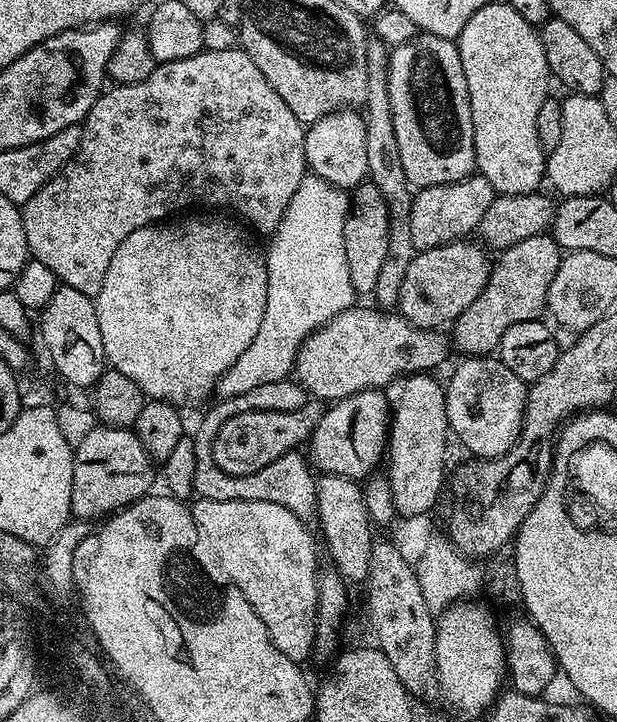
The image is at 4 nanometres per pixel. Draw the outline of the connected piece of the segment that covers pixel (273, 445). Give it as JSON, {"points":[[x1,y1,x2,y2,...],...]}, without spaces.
{"points":[[310,398,298,410,289,412,275,412,274,410,254,410,234,414,226,422,222,422,220,433,212,443,212,457,214,462,226,474,231,476,249,476,262,466,270,466,282,454,299,449,300,443,311,437,312,431,324,417,325,405,321,401]]}

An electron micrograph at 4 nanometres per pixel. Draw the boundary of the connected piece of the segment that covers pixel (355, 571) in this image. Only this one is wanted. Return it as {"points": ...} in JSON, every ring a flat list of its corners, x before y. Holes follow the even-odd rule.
{"points":[[321,475,316,482,316,511,320,516,322,544,328,547,332,558,331,567,340,573,340,577,349,585,367,581,370,570,370,554,374,543,373,525,364,501,364,488,349,476],[324,535,324,540,323,536]]}

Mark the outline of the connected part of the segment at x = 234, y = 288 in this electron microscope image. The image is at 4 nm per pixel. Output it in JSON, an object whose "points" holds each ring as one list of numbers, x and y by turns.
{"points":[[215,215,192,216,189,220,176,218,171,222,148,224,145,228,134,230,118,250,114,250,114,258,110,258,110,267,106,270,106,282,102,282,102,290,94,298,98,314,98,330,102,330,102,346,105,361,116,368,126,378,138,382,148,400,165,400,168,404,185,406,196,404,215,393,218,378,238,362,241,354,246,354,246,346,254,342,254,334,258,334,258,326,262,326,262,314,266,310,266,294,268,293,268,262,263,251,252,245,248,237,249,229,239,223,231,224,228,220,215,220]]}

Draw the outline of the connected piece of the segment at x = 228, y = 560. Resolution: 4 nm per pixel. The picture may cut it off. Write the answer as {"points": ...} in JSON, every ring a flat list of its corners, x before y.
{"points":[[196,498,191,501,190,511,199,535,203,539,204,536,208,539,208,544,216,551,216,556,220,559,220,564,224,567,225,574,232,579,229,581,238,590,242,590,242,594,250,602,250,606,254,606,258,618,262,618,262,622,266,626,274,646,278,650,282,650,282,654,286,654,286,658,297,662,304,662,308,655,313,655,316,647,316,611,318,610,318,586,320,585,318,567,316,568,316,544,318,548,318,540,315,535,312,537,308,533,308,528,304,525,305,521,297,516,295,512,286,510,286,506,278,506,274,502,254,502,253,500,201,500]]}

